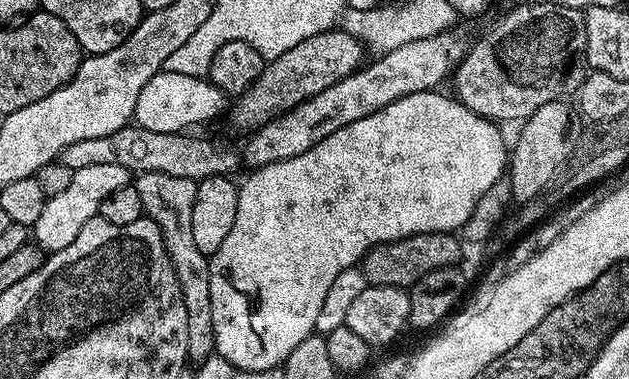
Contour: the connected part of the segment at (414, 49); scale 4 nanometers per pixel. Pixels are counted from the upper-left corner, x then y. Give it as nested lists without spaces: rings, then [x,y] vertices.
[[[453,29],[439,32],[435,36],[401,44],[385,55],[378,55],[373,59],[374,63],[366,62],[353,74],[343,77],[343,81],[327,85],[323,93],[303,101],[299,106],[263,124],[246,138],[249,140],[245,143],[245,151],[243,147],[244,166],[256,169],[271,165],[275,161],[290,159],[299,153],[305,153],[307,149],[323,141],[323,137],[331,137],[335,129],[343,129],[343,125],[351,125],[351,121],[359,121],[359,117],[367,117],[399,101],[399,97],[407,97],[416,91],[440,88],[440,83],[444,79],[446,82],[467,50],[467,43],[455,32]]]

